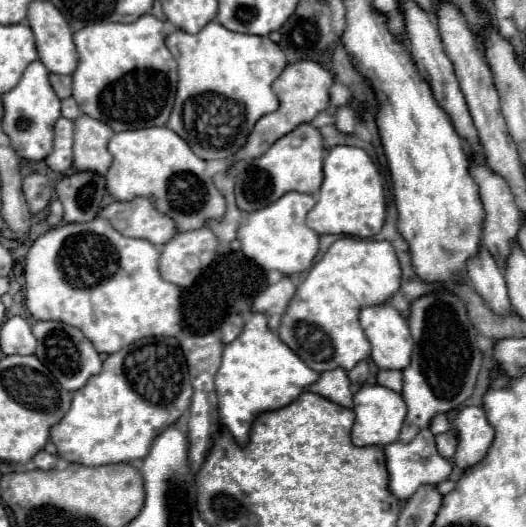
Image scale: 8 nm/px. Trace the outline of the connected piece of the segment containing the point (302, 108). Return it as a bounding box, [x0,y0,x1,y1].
[237,59,335,161]

